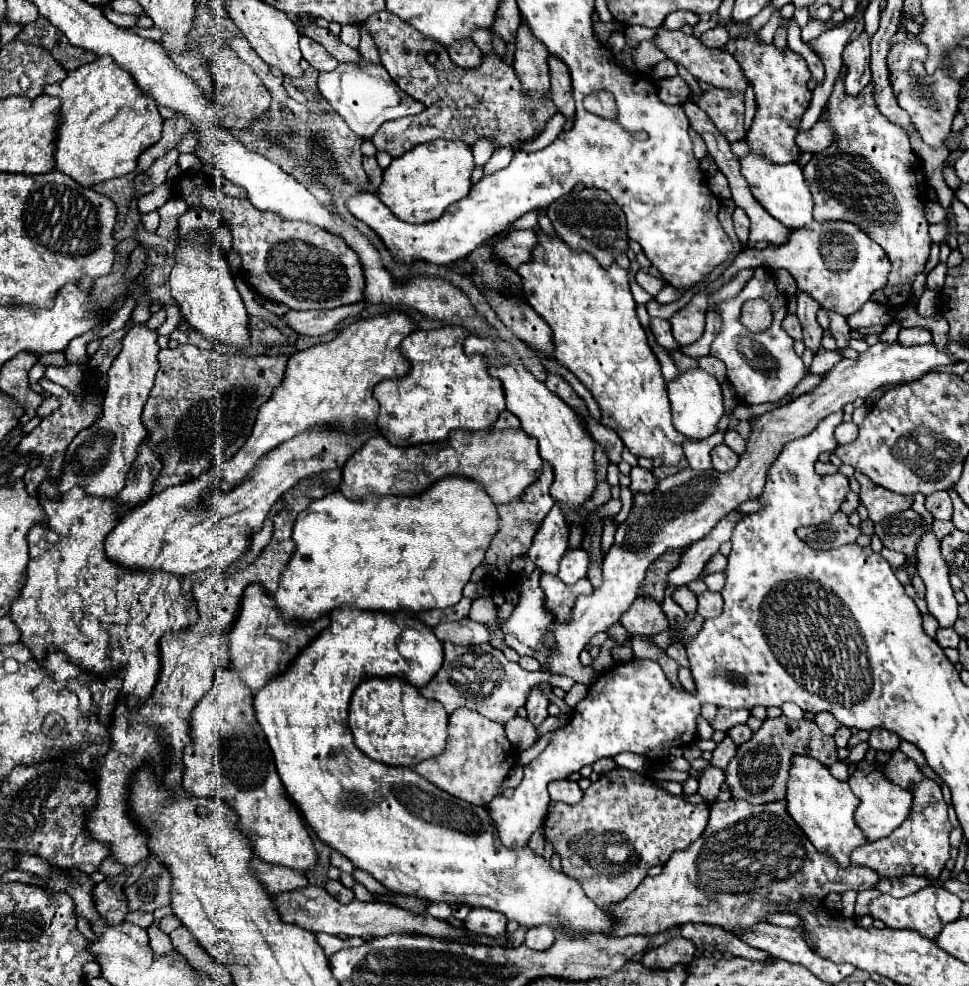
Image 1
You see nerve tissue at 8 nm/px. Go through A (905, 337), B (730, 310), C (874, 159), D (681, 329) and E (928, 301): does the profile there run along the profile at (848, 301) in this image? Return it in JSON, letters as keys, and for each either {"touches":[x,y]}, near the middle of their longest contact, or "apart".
{"A":"apart","B":{"touches":[763,267]},"C":{"touches":[870,239]},"D":{"touches":[704,292]},"E":"apart"}

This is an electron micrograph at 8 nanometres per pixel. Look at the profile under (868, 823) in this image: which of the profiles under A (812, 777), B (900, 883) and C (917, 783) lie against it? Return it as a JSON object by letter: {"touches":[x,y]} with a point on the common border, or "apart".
{"A":{"touches":[856,809]},"B":"apart","C":{"touches":[910,808]}}

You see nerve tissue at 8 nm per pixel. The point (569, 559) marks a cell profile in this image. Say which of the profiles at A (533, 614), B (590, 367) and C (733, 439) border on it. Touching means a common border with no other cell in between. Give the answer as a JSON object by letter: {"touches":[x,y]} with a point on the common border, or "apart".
{"A":"apart","B":"apart","C":"apart"}

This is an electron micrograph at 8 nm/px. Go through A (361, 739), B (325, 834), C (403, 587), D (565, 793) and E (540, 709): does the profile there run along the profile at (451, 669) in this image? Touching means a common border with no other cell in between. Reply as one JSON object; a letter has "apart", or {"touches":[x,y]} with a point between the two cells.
{"A":{"touches":[435,700]},"B":{"touches":[438,670]},"C":"apart","D":"apart","E":{"touches":[529,693]}}

